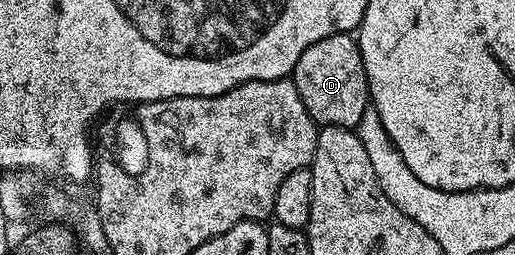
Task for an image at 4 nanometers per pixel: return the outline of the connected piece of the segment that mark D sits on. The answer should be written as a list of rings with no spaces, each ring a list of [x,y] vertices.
[[[350,33],[325,36],[317,44],[309,44],[301,52],[293,71],[293,81],[301,96],[301,104],[320,127],[358,127],[361,116],[369,108],[365,64],[361,60],[358,41]]]

